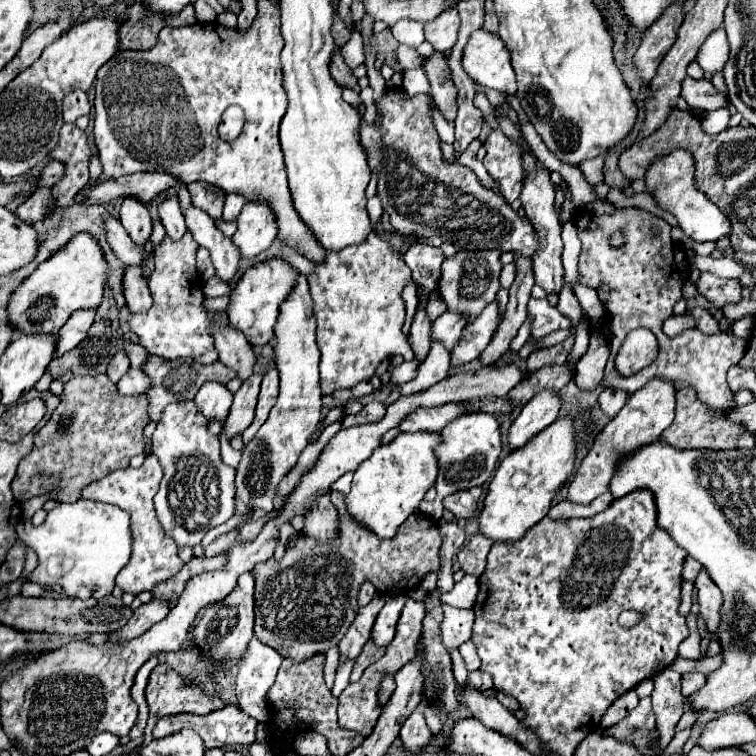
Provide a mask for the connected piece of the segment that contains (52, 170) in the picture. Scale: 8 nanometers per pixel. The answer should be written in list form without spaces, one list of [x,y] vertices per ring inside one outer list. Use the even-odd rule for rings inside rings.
[[[49,162],[43,166],[43,170],[37,174],[37,188],[47,188],[47,186],[53,186],[59,178],[59,174],[63,174],[63,164],[61,162]]]

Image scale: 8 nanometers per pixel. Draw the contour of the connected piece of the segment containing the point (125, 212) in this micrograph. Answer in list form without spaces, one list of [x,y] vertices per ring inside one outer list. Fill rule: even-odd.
[[[125,198],[121,206],[121,224],[125,226],[131,240],[143,246],[151,236],[151,218],[145,204],[139,204],[135,198]]]

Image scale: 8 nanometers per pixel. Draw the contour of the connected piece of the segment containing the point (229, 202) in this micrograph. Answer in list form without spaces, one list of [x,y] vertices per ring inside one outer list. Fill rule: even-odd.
[[[227,194],[227,200],[225,200],[225,208],[223,208],[223,220],[225,222],[235,222],[241,208],[245,204],[245,198],[243,196],[237,196],[237,194]]]

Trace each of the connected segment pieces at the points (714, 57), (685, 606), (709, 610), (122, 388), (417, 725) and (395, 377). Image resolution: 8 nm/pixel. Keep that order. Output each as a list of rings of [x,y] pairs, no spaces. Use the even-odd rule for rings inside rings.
[[[723,28],[709,34],[709,38],[699,48],[695,60],[707,74],[715,74],[723,70],[723,66],[729,60],[729,42]]]
[[[683,582],[683,590],[681,590],[681,606],[679,606],[679,614],[687,616],[693,604],[693,584],[691,582]]]
[[[701,570],[697,580],[695,580],[695,588],[697,588],[697,600],[701,604],[701,618],[707,624],[707,630],[711,634],[717,634],[719,624],[721,624],[721,604],[723,604],[723,594],[721,590],[711,582],[711,578],[707,578],[707,572]]]
[[[129,368],[127,374],[117,382],[117,390],[119,394],[145,394],[147,386],[149,386],[149,378],[147,374],[143,374],[141,368]]]
[[[415,710],[403,724],[401,728],[401,742],[403,748],[411,754],[419,754],[431,740],[431,730],[427,728],[425,716],[421,710]]]
[[[415,360],[413,362],[403,362],[401,366],[397,366],[393,370],[389,386],[399,386],[399,384],[405,384],[405,382],[413,380],[417,376],[417,368],[419,368],[419,364]]]

